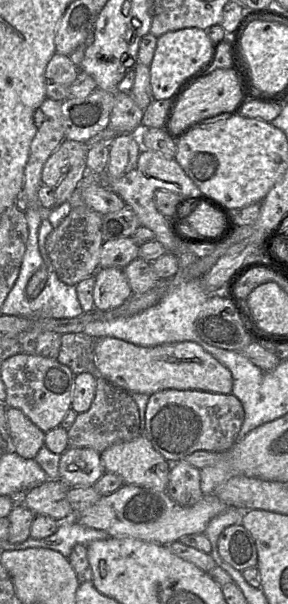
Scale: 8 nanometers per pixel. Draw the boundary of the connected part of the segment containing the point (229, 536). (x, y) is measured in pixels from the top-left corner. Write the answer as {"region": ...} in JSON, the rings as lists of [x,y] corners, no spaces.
{"region":[[[241,523],[230,525],[221,532],[217,549],[221,559],[238,571],[257,566],[255,542]]]}

